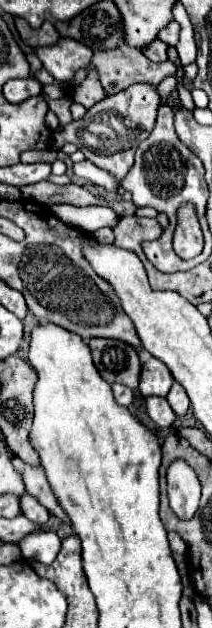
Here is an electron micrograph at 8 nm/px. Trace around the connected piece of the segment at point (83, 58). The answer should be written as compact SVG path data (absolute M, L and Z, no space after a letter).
M62 37L62 39L58 39L56 45L38 47L36 55L42 61L42 65L46 67L46 71L58 83L68 83L68 81L72 81L72 77L78 69L88 67L88 63L92 59L92 49L88 49L86 45L80 45L80 41Z

